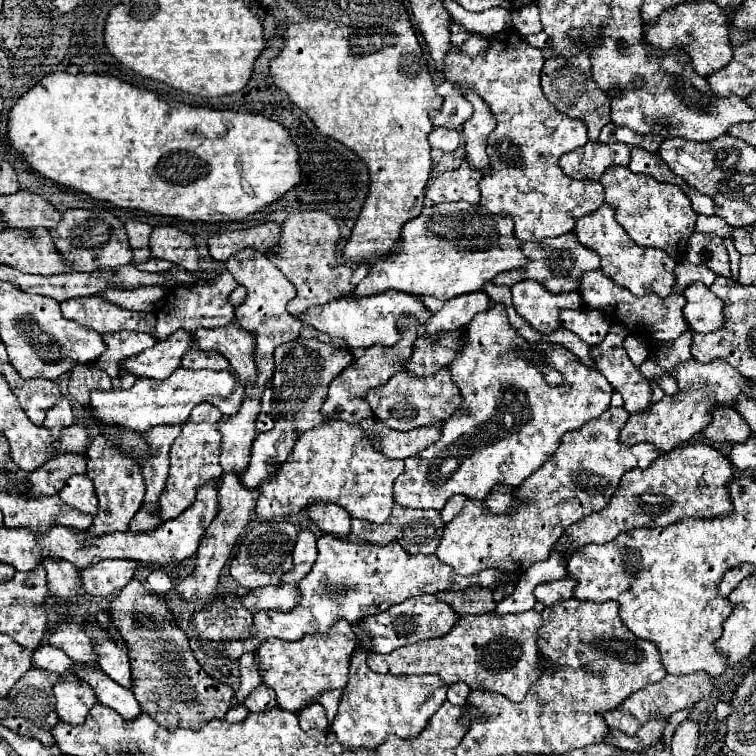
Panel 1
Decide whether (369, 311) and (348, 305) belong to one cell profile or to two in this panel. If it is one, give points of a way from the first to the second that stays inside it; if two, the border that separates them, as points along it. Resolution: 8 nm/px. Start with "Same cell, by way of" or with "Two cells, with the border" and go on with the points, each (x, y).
Same cell, by way of (362, 320)

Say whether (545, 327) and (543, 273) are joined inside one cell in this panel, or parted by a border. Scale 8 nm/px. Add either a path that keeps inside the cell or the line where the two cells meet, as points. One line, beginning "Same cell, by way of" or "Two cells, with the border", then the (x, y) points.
Two cells, with the border (510, 287), (520, 283), (520, 281), (532, 280), (544, 286), (546, 291), (556, 295), (567, 292), (579, 292)

